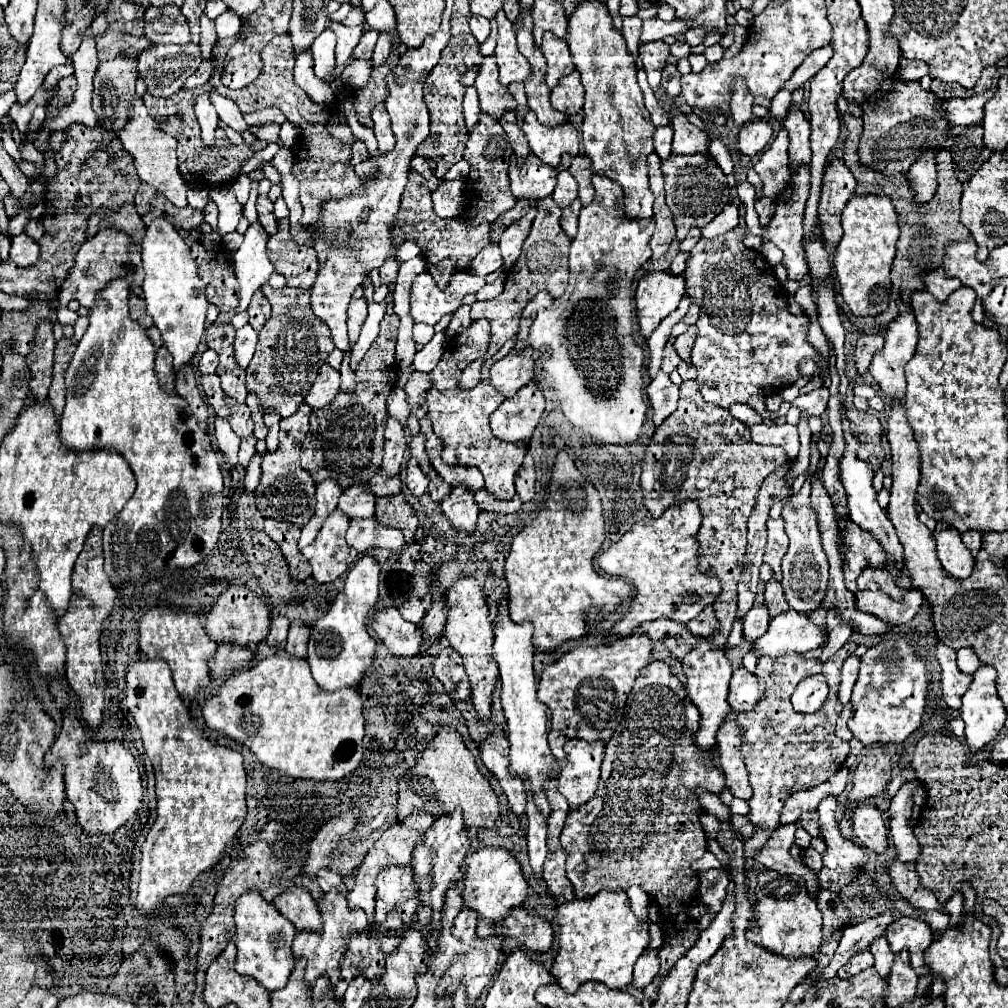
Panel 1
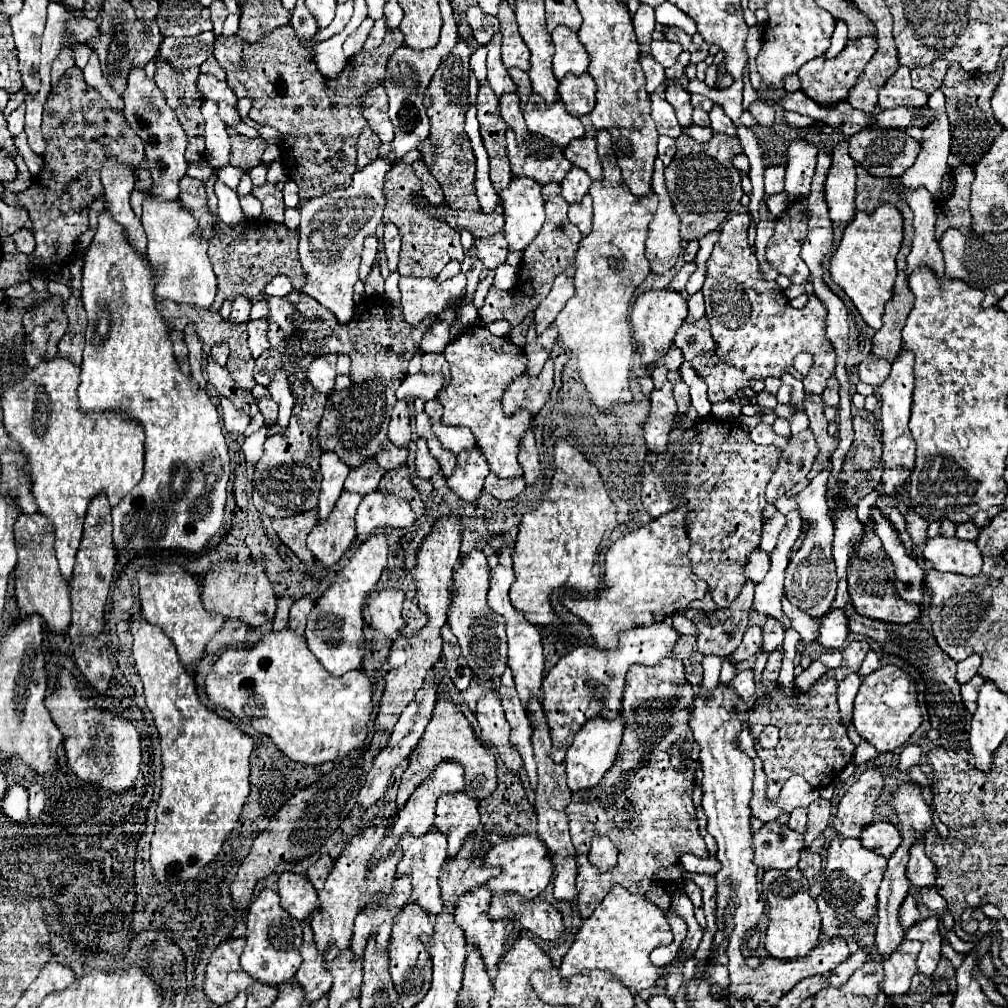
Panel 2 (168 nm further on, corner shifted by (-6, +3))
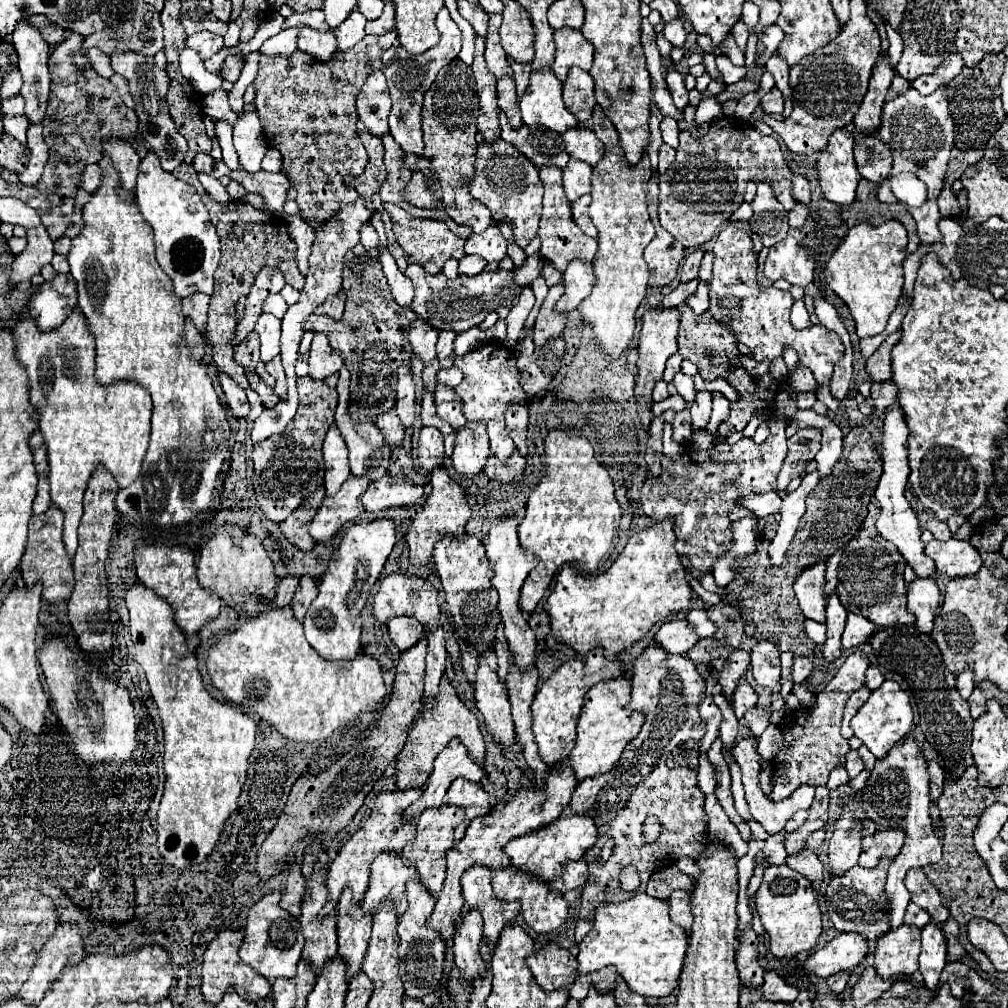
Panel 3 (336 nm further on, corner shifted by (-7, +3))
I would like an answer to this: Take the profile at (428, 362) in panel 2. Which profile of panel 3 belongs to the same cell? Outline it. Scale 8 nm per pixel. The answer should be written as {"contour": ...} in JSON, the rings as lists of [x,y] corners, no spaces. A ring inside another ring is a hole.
{"contour":[[[439,331],[439,341],[437,341],[437,359],[441,367],[451,367],[453,365],[453,341],[457,333],[453,331]]]}

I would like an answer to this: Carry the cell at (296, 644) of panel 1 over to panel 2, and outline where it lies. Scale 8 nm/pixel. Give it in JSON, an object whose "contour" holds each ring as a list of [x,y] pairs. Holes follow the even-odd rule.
{"contour":[[[308,597],[294,601],[294,605],[290,607],[290,629],[294,633],[298,633],[298,635],[304,633],[304,629],[306,629],[306,617],[310,615],[312,607],[314,607],[314,601],[310,601]]]}

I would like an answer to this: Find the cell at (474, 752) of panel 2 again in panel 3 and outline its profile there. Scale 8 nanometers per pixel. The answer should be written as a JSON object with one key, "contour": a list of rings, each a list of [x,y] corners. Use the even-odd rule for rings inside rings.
{"contour":[[[443,677],[439,695],[435,697],[431,711],[427,711],[423,717],[413,721],[407,745],[397,755],[397,787],[401,791],[421,787],[425,783],[425,779],[429,777],[429,763],[433,763],[433,757],[437,757],[451,739],[459,739],[469,749],[469,757],[475,763],[481,765],[485,761],[485,743],[483,743],[483,735],[479,731],[477,717],[457,699],[455,689],[447,681],[447,677]]]}

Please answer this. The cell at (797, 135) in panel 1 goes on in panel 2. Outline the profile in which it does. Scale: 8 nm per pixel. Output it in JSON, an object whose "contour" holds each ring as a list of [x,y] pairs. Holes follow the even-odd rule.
{"contour":[[[794,141],[788,149],[786,167],[786,193],[788,197],[806,197],[810,193],[810,181],[816,167],[816,147],[806,141]]]}

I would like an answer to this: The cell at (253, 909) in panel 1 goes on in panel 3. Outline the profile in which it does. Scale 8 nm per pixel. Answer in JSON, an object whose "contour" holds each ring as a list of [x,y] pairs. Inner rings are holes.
{"contour":[[[271,891],[251,907],[247,925],[245,925],[245,939],[239,947],[241,961],[253,967],[257,973],[267,977],[269,981],[277,977],[293,977],[297,971],[297,963],[301,959],[301,951],[303,951],[299,921],[279,907],[279,899],[281,899],[281,893]]]}

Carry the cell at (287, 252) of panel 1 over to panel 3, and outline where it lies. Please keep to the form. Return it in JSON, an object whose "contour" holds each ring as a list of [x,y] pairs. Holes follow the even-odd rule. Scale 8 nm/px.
{"contour":[[[183,163],[179,169],[173,171],[173,175],[181,181],[191,183],[193,187],[199,187],[199,193],[203,195],[203,203],[207,205],[211,223],[215,225],[219,239],[221,239],[221,263],[219,263],[217,275],[215,275],[215,293],[211,295],[209,321],[207,321],[207,331],[205,331],[207,341],[213,349],[213,363],[215,363],[217,371],[229,375],[241,389],[249,389],[245,369],[235,363],[233,347],[229,345],[231,335],[233,335],[235,325],[237,325],[237,319],[233,317],[233,305],[241,295],[249,293],[249,287],[253,285],[257,271],[261,271],[267,265],[279,267],[289,285],[293,285],[295,289],[303,289],[305,277],[297,269],[297,245],[293,243],[293,239],[285,231],[283,217],[265,215],[263,211],[253,209],[249,203],[243,203],[239,199],[229,201],[227,207],[219,207],[219,203],[213,203],[213,199],[201,189],[201,183],[197,179],[197,171],[193,171],[193,167],[189,163]]]}

